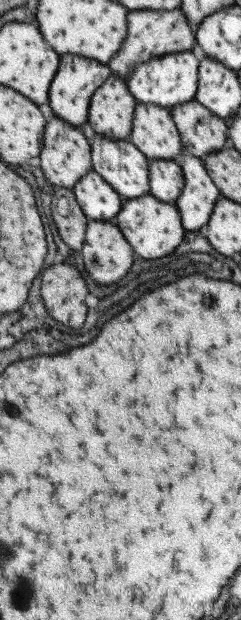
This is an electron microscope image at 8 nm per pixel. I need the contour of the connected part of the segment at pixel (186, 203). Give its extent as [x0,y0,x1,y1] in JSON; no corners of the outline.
[174,150,220,231]

